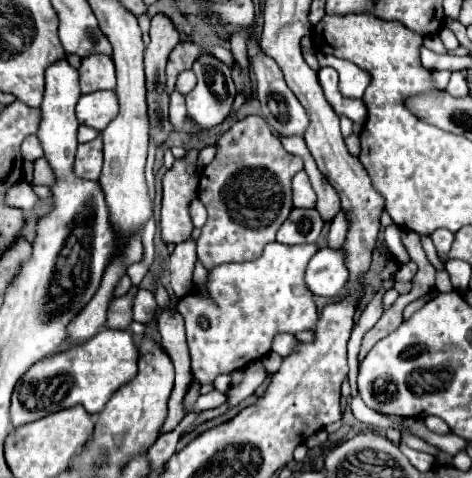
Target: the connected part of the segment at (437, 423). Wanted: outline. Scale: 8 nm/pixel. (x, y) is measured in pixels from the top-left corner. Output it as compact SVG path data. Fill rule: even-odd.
M426 416L426 418L424 418L424 424L426 424L428 430L432 430L432 432L438 434L447 434L451 432L449 426L446 426L446 422L444 422L442 418L438 418L438 416Z

